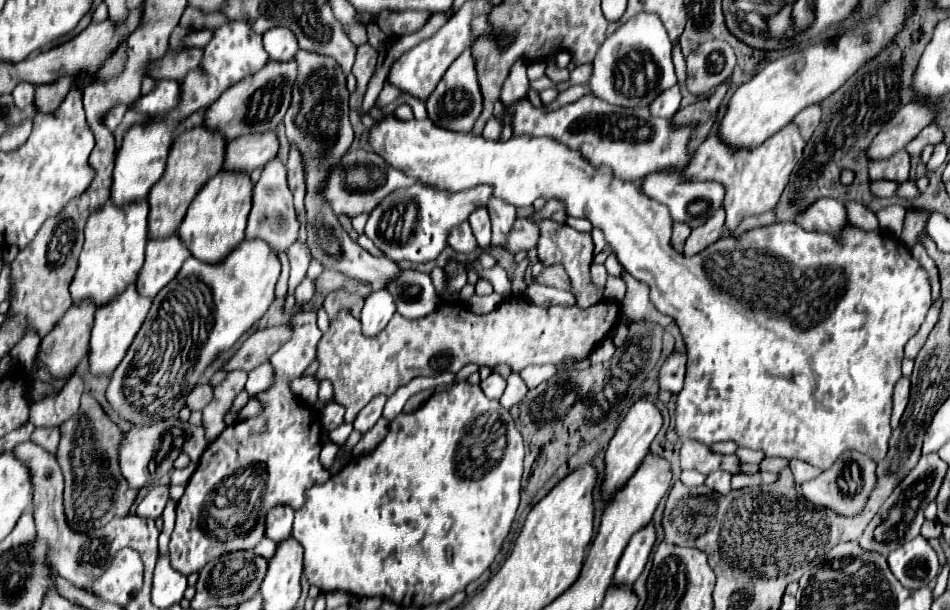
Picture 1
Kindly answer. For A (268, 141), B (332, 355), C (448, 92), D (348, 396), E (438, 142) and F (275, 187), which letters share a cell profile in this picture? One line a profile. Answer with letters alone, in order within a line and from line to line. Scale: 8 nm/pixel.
A
B D
C
E
F

